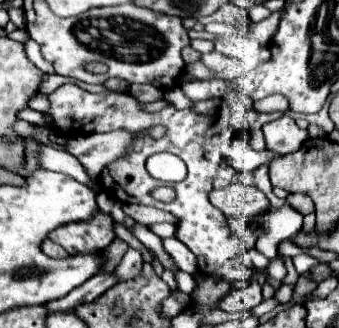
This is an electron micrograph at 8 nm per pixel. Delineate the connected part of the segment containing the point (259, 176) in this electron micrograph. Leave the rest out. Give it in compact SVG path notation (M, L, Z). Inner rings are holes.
M266 166L258 168L258 170L256 170L256 172L252 172L252 174L238 174L238 180L240 180L242 184L256 186L258 190L262 190L274 208L284 204L284 200L282 200L282 198L278 198L278 196L274 196L274 192L272 192L272 184L270 184L270 178L268 178L268 168L266 168Z

